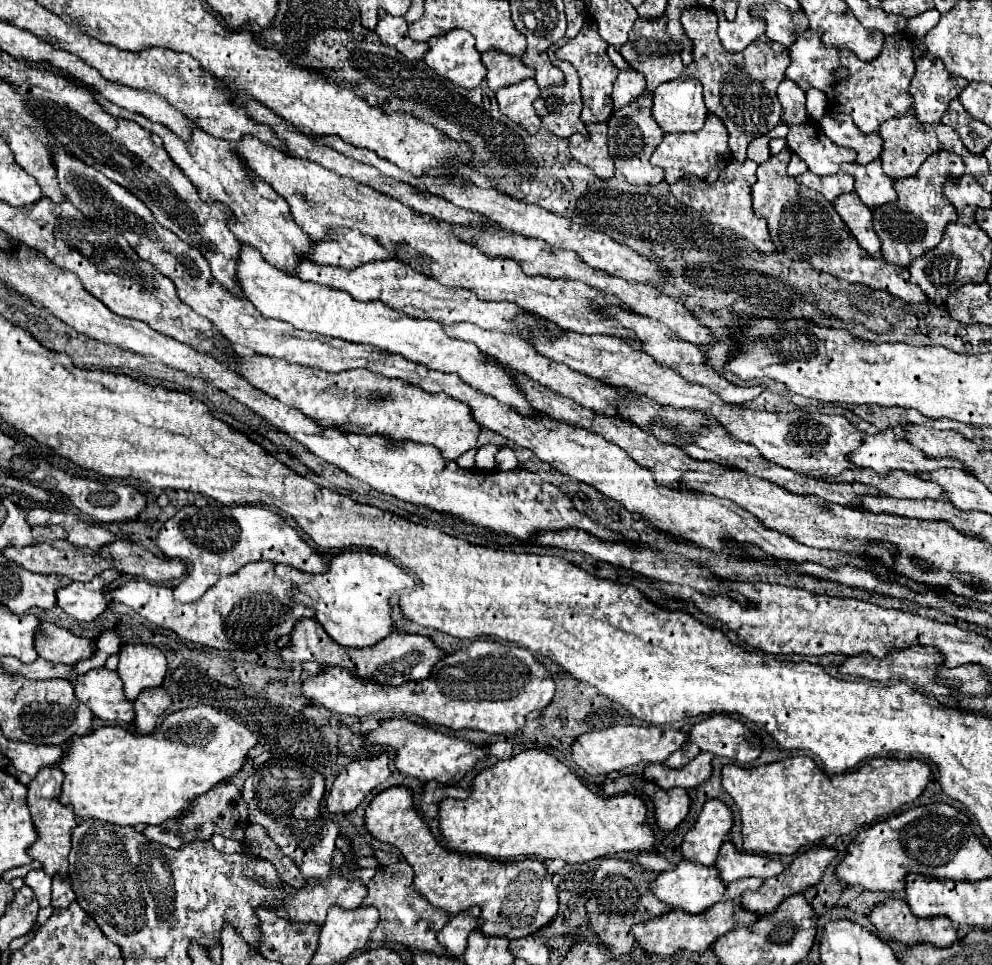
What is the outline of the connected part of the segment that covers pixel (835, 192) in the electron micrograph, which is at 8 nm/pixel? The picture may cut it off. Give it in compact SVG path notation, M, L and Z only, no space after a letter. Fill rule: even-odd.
M805 172L799 178L795 178L799 184L817 190L819 194L823 194L829 202L835 202L841 194L845 192L853 192L853 180L851 176L847 176L845 172L837 172L831 176L817 176L813 172Z

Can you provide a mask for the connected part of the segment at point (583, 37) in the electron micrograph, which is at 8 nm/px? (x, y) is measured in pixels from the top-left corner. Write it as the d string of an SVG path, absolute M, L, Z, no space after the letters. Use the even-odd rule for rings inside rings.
M587 22L581 32L573 38L573 40L567 40L567 44L563 48L559 48L557 52L557 58L559 60L567 60L569 64L573 64L579 72L579 78L581 78L581 96L583 96L583 112L581 112L581 120L585 124L591 124L591 122L607 122L609 116L613 114L613 108L611 108L611 88L613 88L613 80L617 76L617 68L613 66L611 58L607 56L607 44L603 44L597 28L595 28L595 22Z

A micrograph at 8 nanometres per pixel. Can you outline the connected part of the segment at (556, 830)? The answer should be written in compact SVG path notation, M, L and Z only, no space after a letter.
M541 748L521 750L507 760L479 770L465 800L449 798L439 804L439 832L447 848L461 854L561 858L569 864L625 850L643 852L655 844L641 796L619 794L599 798L565 764Z

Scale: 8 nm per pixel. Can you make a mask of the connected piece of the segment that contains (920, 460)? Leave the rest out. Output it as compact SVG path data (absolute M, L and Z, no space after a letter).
M891 428L877 432L877 434L865 434L863 436L863 444L859 444L859 448L855 452L851 452L851 456L847 456L851 460L851 464L855 466L863 466L863 468L871 468L879 474L887 474L893 470L903 470L909 474L917 474L917 472L933 472L937 468L963 468L963 464L959 464L957 460L929 460L923 456L923 452L919 452L919 448L907 444L905 438L897 436Z

